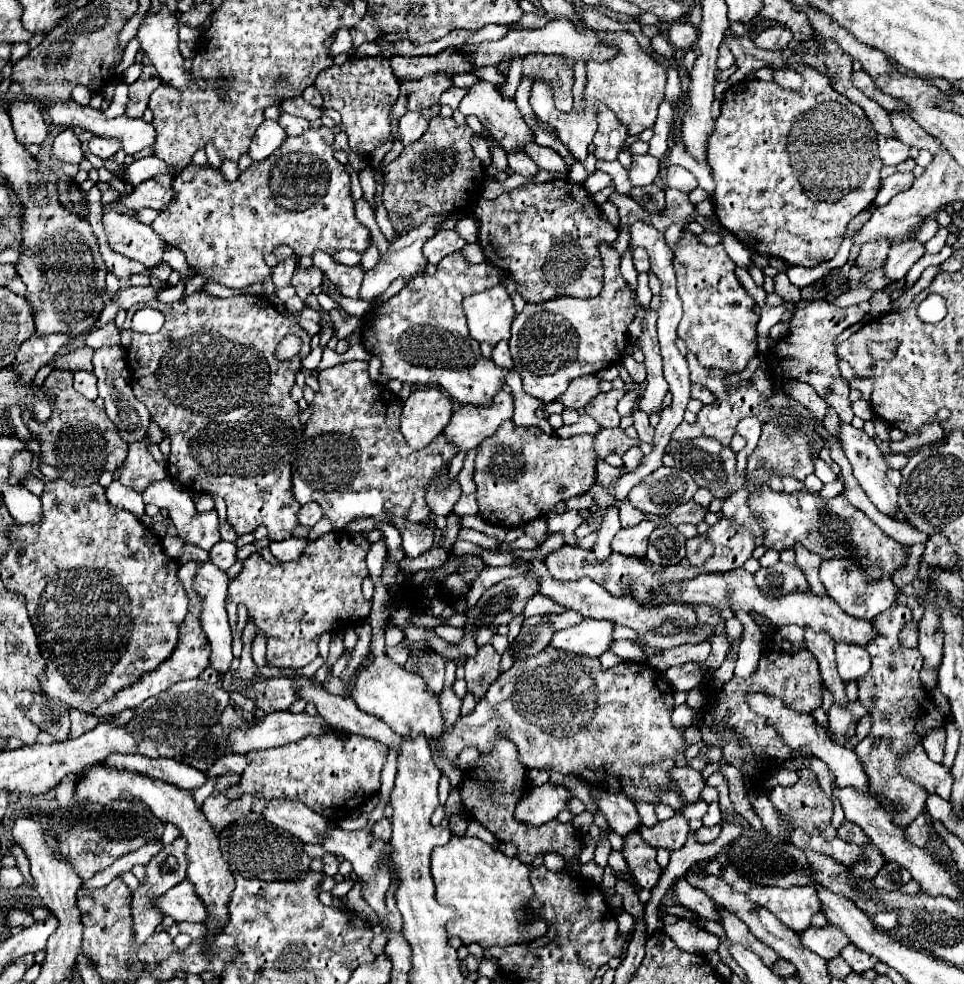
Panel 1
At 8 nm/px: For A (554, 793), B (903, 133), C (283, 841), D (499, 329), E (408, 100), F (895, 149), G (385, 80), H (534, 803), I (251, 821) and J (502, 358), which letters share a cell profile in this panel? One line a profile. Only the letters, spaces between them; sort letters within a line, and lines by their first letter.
A H
B
C I
D
E
F
G
J

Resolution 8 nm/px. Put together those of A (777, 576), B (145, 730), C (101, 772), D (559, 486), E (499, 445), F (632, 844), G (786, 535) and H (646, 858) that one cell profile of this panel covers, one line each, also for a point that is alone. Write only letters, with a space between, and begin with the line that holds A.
A
B
C
D E
F H
G

